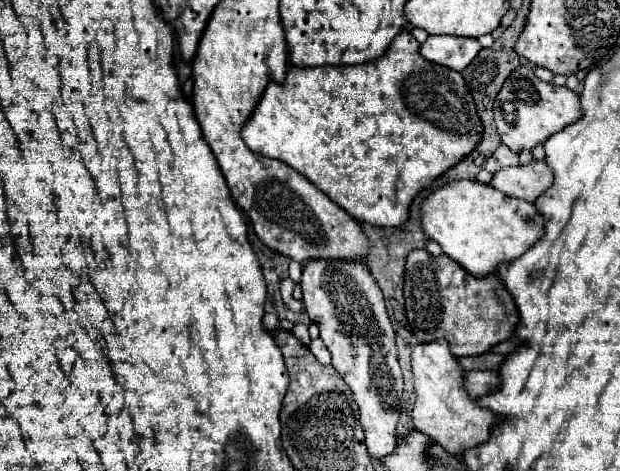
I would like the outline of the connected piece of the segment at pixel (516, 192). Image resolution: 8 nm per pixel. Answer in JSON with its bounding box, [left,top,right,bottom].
[490,160,552,202]

